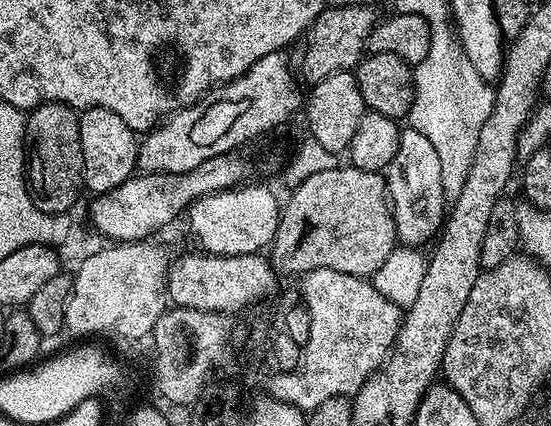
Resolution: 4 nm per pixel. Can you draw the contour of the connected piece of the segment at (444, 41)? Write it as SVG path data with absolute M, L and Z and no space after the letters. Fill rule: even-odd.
M434 16L434 20L426 20L430 27L430 49L428 58L424 58L424 62L414 68L414 101L408 113L409 127L420 130L420 134L424 134L424 138L436 146L436 158L440 158L442 171L442 192L448 198L460 194L468 178L480 130L494 112L494 88L486 85L485 78L477 72L476 64L462 51L461 43L452 31L451 20L452 16Z

